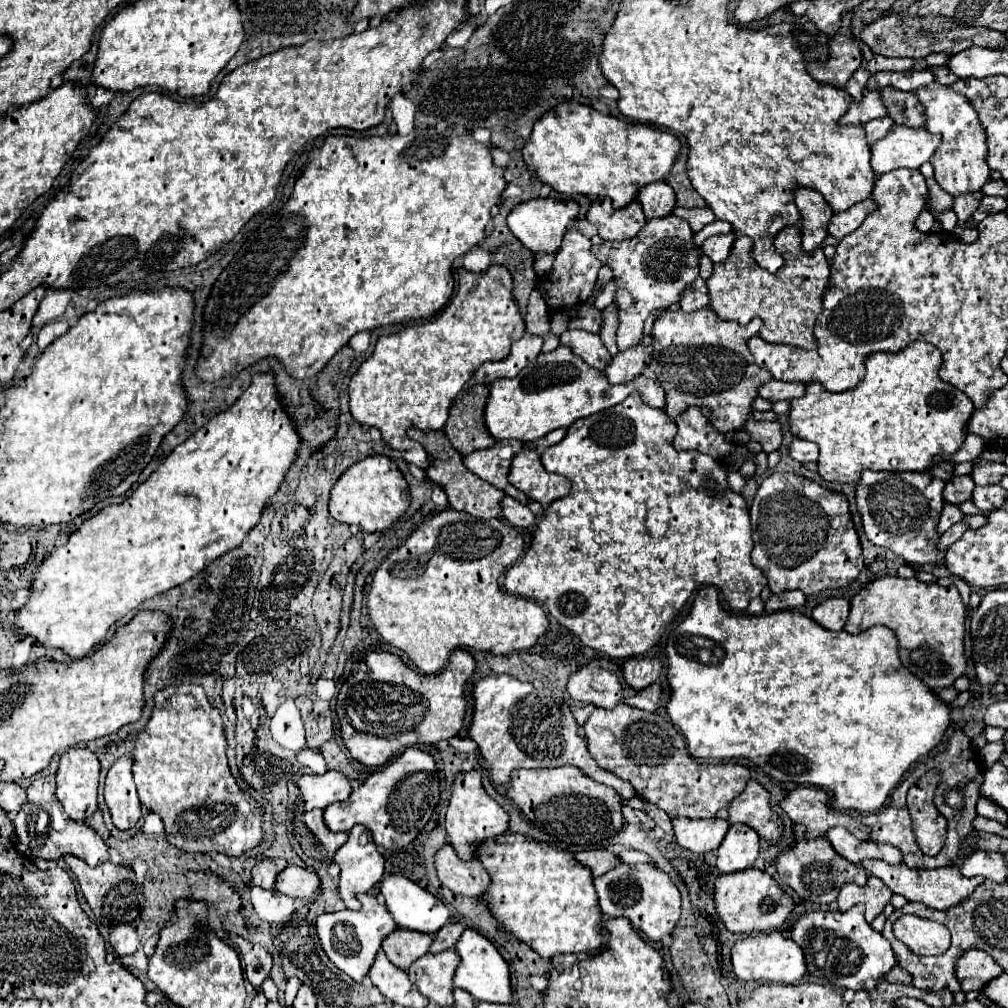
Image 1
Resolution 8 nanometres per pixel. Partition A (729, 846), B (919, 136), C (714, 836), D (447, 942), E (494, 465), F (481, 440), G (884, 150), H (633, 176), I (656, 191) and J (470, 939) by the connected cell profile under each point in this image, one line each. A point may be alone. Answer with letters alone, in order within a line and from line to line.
A
B G
C
D
E
F
H
I
J

